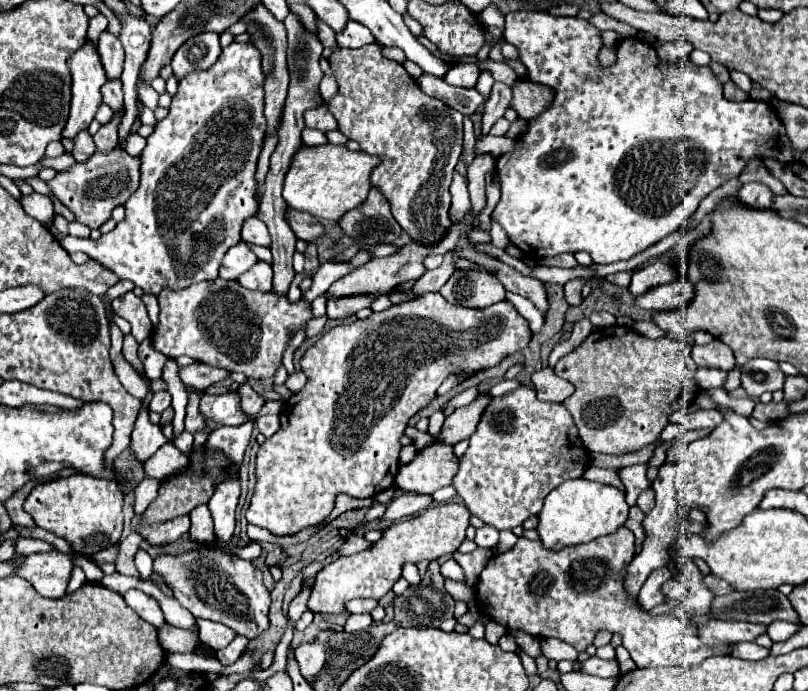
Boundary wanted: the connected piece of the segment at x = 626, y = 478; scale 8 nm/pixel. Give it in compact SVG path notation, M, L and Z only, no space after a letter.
M636 464L636 466L620 468L618 476L620 476L622 484L626 486L628 506L636 506L636 498L640 496L640 492L650 488L650 482L646 478L646 464Z

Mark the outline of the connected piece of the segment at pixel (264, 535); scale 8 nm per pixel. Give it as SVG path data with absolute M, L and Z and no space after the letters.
M248 526L248 538L250 540L254 540L254 542L274 542L276 540L276 536L274 534L270 534L268 530L264 530L264 528L258 528L258 526Z

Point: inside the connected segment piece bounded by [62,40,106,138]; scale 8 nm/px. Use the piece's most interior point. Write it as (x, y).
(88, 77)

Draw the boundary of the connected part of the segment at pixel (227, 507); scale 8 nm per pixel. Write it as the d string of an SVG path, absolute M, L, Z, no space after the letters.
M232 470L228 478L216 488L208 502L208 510L214 520L214 534L218 540L228 542L234 534L234 510L240 496L240 480L238 472Z

